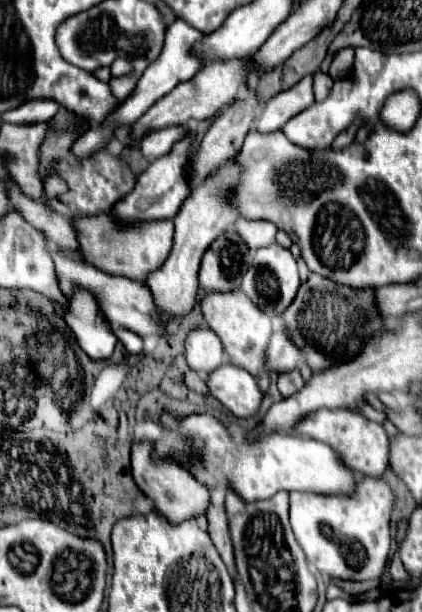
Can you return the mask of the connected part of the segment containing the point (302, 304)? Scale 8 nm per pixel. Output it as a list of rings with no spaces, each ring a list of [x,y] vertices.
[[[313,274],[299,288],[297,298],[285,310],[283,320],[289,338],[305,354],[305,360],[309,360],[313,372],[337,366],[355,356],[365,338],[385,328],[383,320],[377,314],[373,290],[361,290],[359,294],[353,292],[353,288],[341,288],[341,284],[333,284],[331,280],[325,280],[317,274]]]

